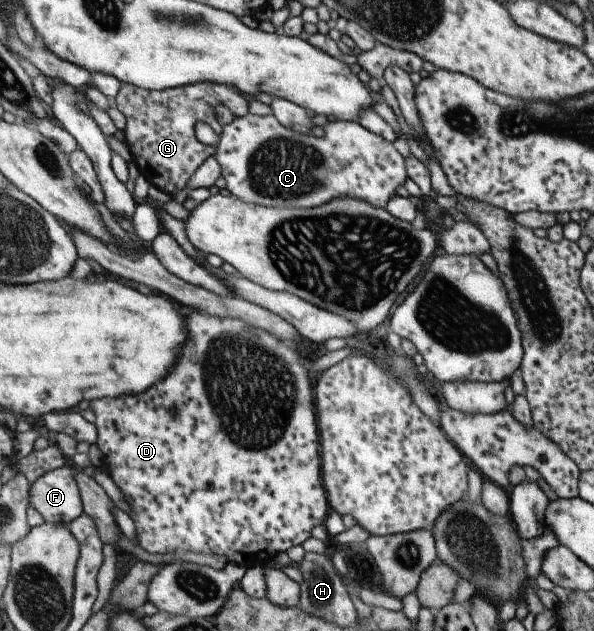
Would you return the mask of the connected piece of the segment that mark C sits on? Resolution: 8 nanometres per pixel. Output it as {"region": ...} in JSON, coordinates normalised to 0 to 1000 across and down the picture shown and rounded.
{"region":[[[416,179],[396,185],[386,197],[374,200],[362,238],[370,277],[379,287],[379,304],[407,320],[444,328],[527,330],[554,320],[557,314],[588,312],[645,331],[655,314],[665,309],[665,298],[678,293],[685,282],[680,252],[660,225],[614,206],[601,192],[556,192],[542,204],[547,214],[534,219],[480,203],[460,182]]]}

